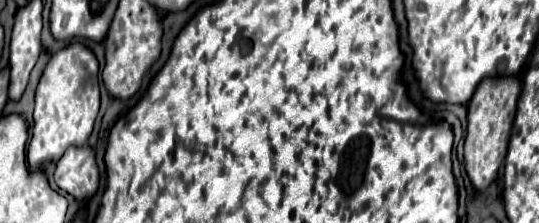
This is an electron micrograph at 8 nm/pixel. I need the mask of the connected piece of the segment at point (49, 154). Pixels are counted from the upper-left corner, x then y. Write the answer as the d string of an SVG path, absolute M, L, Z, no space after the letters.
M71 42L63 50L51 54L35 92L35 126L29 142L27 160L31 168L43 162L57 162L69 146L83 146L93 130L99 112L99 62L95 54L81 42Z

